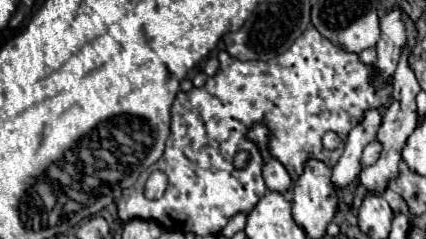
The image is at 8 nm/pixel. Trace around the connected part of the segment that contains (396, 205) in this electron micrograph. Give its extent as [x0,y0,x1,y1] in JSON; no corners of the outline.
[383,189,409,213]

